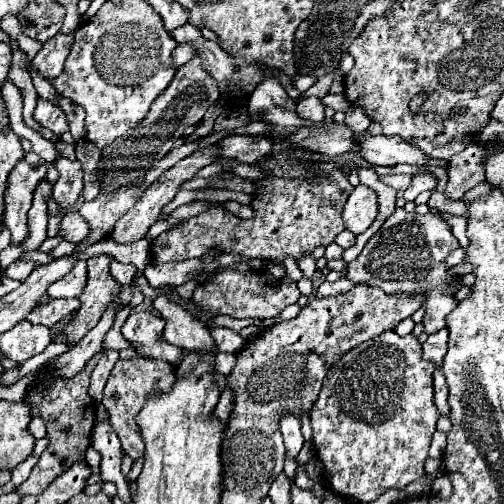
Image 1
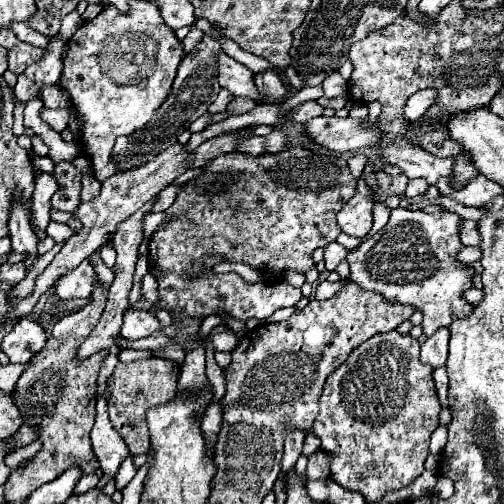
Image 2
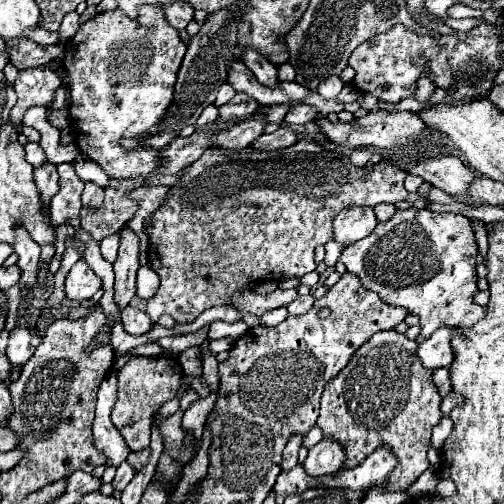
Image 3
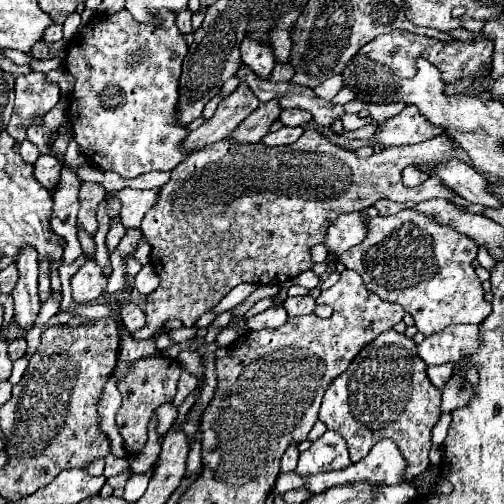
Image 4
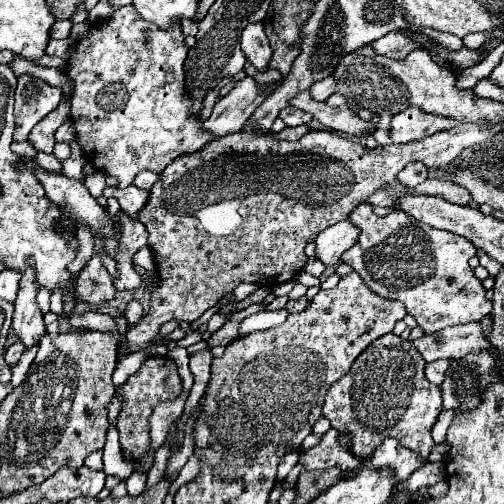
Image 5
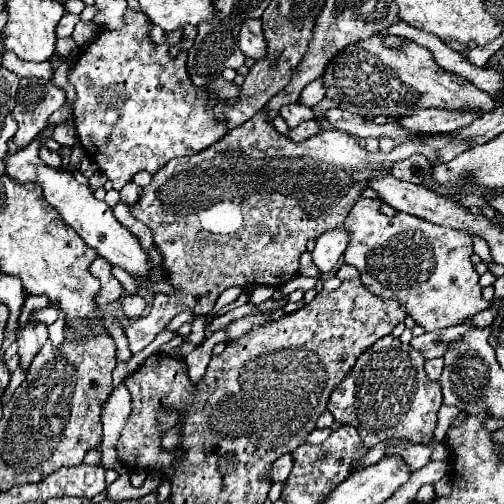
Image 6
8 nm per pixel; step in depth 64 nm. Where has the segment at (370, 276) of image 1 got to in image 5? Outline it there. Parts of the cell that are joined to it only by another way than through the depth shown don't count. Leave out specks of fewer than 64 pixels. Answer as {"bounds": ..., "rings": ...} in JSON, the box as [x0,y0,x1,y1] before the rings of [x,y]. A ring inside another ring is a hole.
{"bounds":[342,202,492,332],"rings":[[[362,202],[358,204],[348,220],[360,228],[360,236],[356,244],[342,254],[342,262],[352,266],[364,280],[364,284],[376,292],[382,298],[388,300],[402,300],[408,308],[408,314],[412,314],[418,322],[418,326],[426,332],[438,332],[448,326],[456,324],[466,324],[466,322],[478,322],[482,316],[492,312],[492,304],[484,298],[486,290],[482,288],[480,280],[474,276],[468,260],[476,254],[476,246],[464,238],[456,236],[448,230],[438,230],[428,224],[420,224],[420,220],[412,220],[406,212],[394,210],[388,216],[376,216],[372,210],[372,204]]]}

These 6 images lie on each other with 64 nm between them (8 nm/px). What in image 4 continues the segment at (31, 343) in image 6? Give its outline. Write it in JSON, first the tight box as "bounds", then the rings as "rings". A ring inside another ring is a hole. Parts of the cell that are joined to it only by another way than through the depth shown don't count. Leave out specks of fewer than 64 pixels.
{"bounds":[12,248,40,334],"rings":[[[26,248],[26,252],[20,254],[20,260],[16,260],[20,278],[12,292],[14,298],[14,322],[18,328],[22,328],[24,334],[34,328],[34,322],[40,312],[40,298],[38,298],[38,260],[36,252],[32,248]]]}

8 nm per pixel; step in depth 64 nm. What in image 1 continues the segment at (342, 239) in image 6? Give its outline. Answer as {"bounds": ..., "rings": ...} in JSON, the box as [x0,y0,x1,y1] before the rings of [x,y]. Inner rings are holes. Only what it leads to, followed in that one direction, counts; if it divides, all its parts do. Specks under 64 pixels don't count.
{"bounds":[342,184,378,236],"rings":[[[358,184],[342,210],[342,220],[346,230],[358,236],[372,226],[376,216],[378,216],[376,192],[364,184]]]}

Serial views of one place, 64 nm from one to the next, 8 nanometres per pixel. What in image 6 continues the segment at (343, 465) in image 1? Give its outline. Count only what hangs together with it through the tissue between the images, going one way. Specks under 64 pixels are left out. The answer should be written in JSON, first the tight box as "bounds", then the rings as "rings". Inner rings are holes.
{"bounds":[328,336,440,448],"rings":[[[384,336],[374,342],[356,360],[352,372],[332,392],[328,402],[334,420],[360,428],[360,436],[368,448],[388,436],[402,436],[412,442],[430,442],[440,406],[440,384],[428,380],[424,358],[410,344],[404,344],[394,336]]]}

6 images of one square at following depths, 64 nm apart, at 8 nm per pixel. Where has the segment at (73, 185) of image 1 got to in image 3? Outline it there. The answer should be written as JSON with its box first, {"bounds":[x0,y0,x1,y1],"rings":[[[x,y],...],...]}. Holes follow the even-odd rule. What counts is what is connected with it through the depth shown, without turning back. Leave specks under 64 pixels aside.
{"bounds":[50,164,84,228],"rings":[[[60,164],[58,166],[60,174],[60,190],[52,196],[50,202],[50,220],[54,228],[70,224],[70,218],[78,218],[82,202],[80,194],[84,188],[84,182],[76,176],[74,164]]]}

